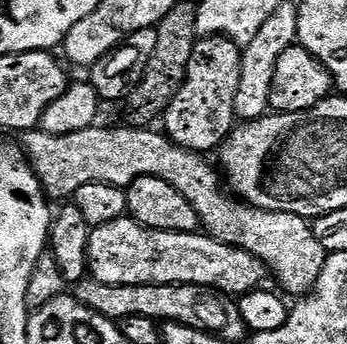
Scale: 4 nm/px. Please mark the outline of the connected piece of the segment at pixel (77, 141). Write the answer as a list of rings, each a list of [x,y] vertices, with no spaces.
[[[94,125],[78,133],[71,134],[48,134],[40,129],[29,131],[24,134],[23,149],[30,158],[37,176],[40,177],[42,187],[46,194],[55,199],[69,199],[76,196],[77,191],[83,185],[93,183],[103,183],[118,189],[128,188],[130,184],[143,176],[159,177],[167,181],[169,185],[174,185],[179,189],[179,193],[191,202],[191,207],[195,209],[198,222],[202,230],[219,240],[220,243],[229,244],[235,248],[241,248],[245,252],[251,253],[260,260],[266,268],[273,272],[280,285],[294,297],[303,297],[312,291],[316,285],[319,275],[327,261],[328,251],[319,244],[315,237],[312,224],[297,214],[283,213],[282,211],[265,211],[258,207],[253,207],[249,203],[237,200],[232,196],[223,195],[223,179],[218,168],[206,160],[204,154],[181,148],[179,145],[162,132],[155,133],[153,129],[147,127],[101,127]]]

